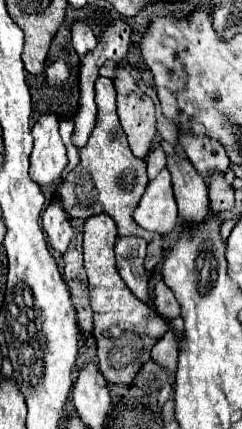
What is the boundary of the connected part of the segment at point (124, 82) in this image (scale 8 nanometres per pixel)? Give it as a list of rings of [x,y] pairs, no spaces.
[[[117,65],[117,77],[113,81],[117,89],[117,113],[129,147],[135,157],[145,159],[157,137],[155,105],[121,65]]]

